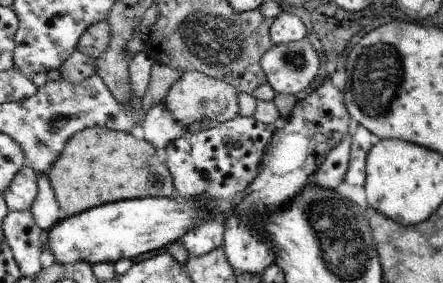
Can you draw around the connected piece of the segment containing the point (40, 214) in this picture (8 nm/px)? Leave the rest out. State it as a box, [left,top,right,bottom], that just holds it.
[30,174,67,232]

